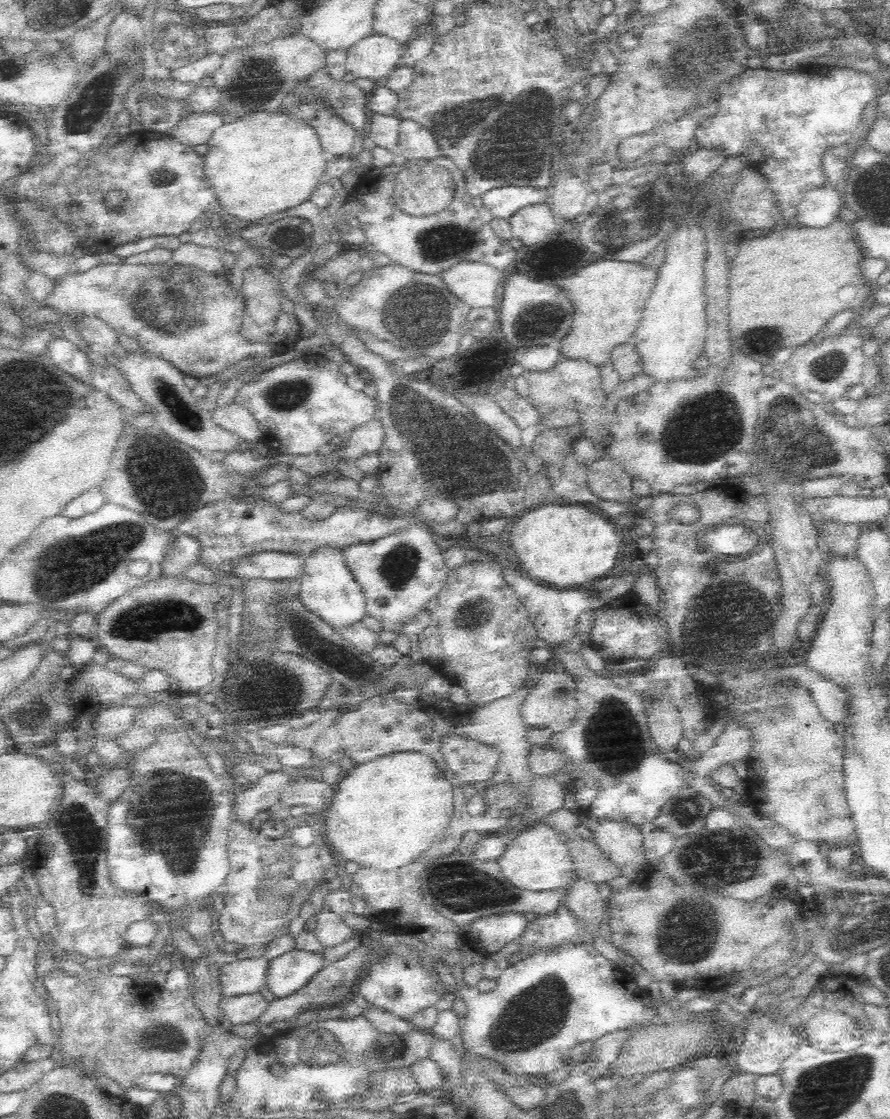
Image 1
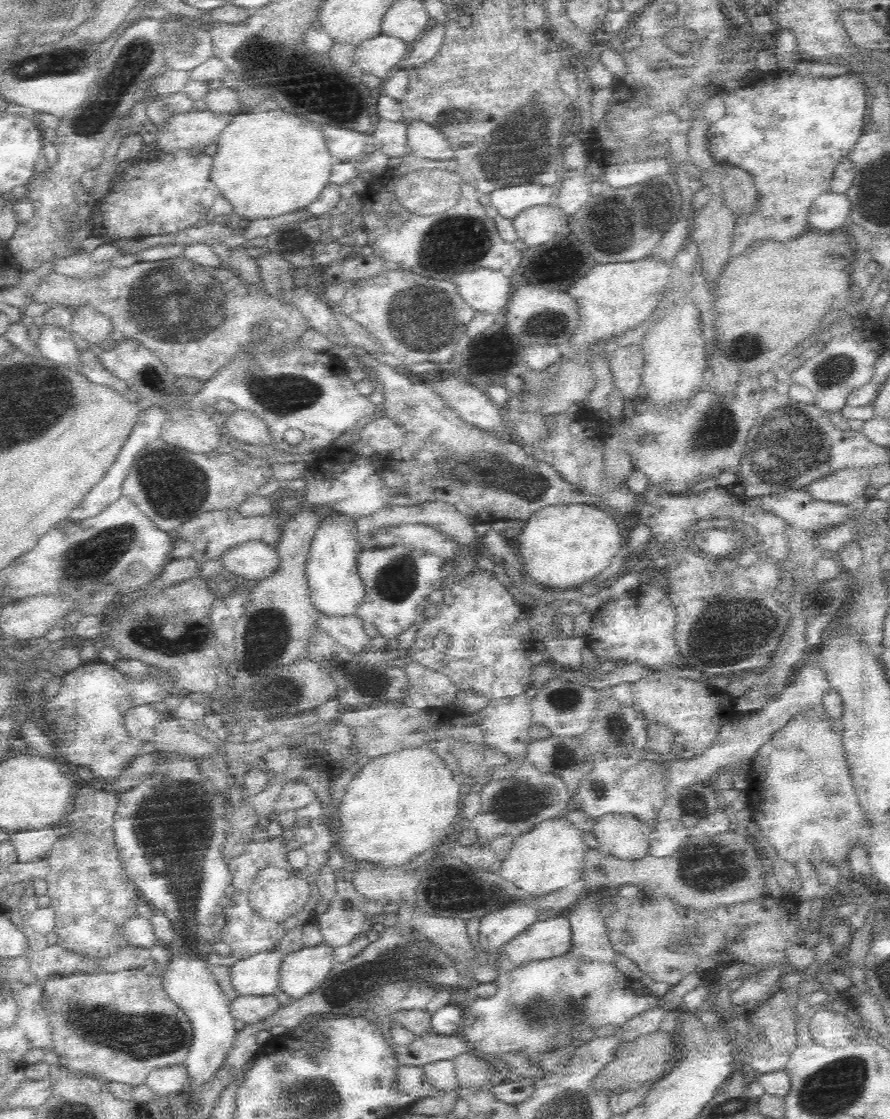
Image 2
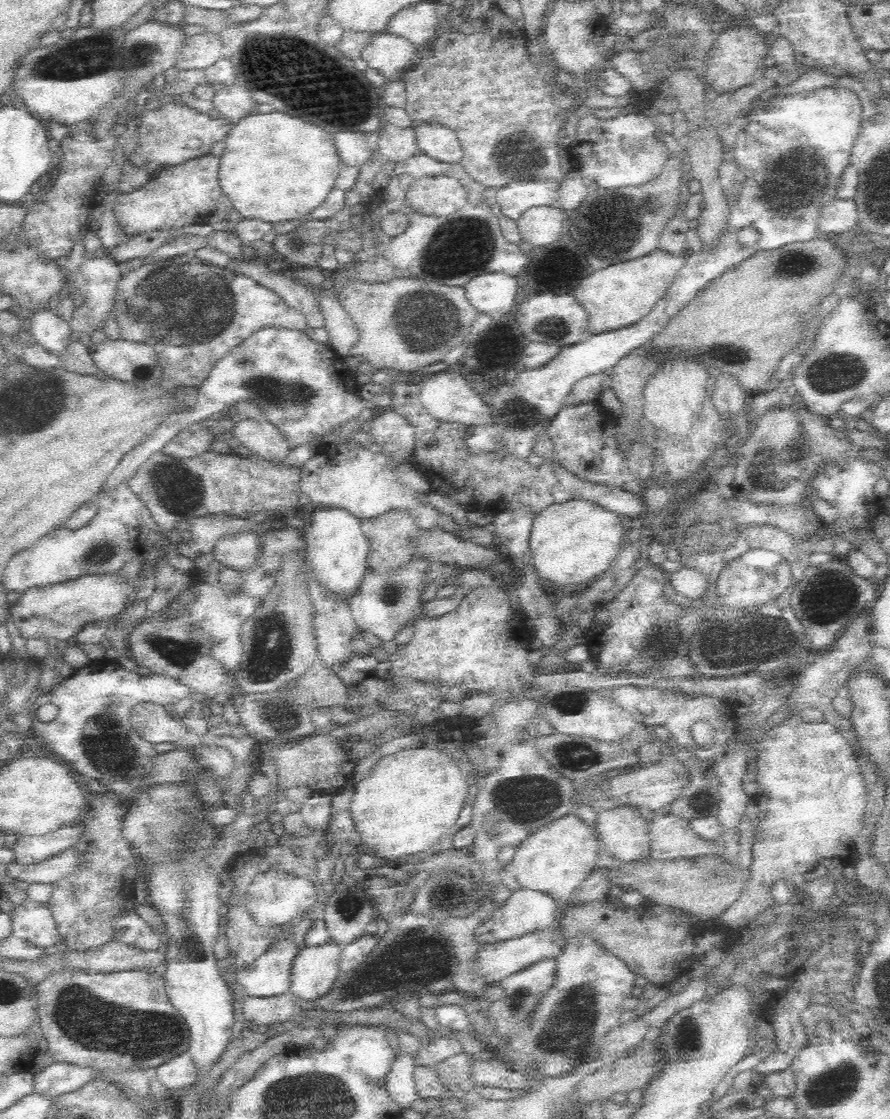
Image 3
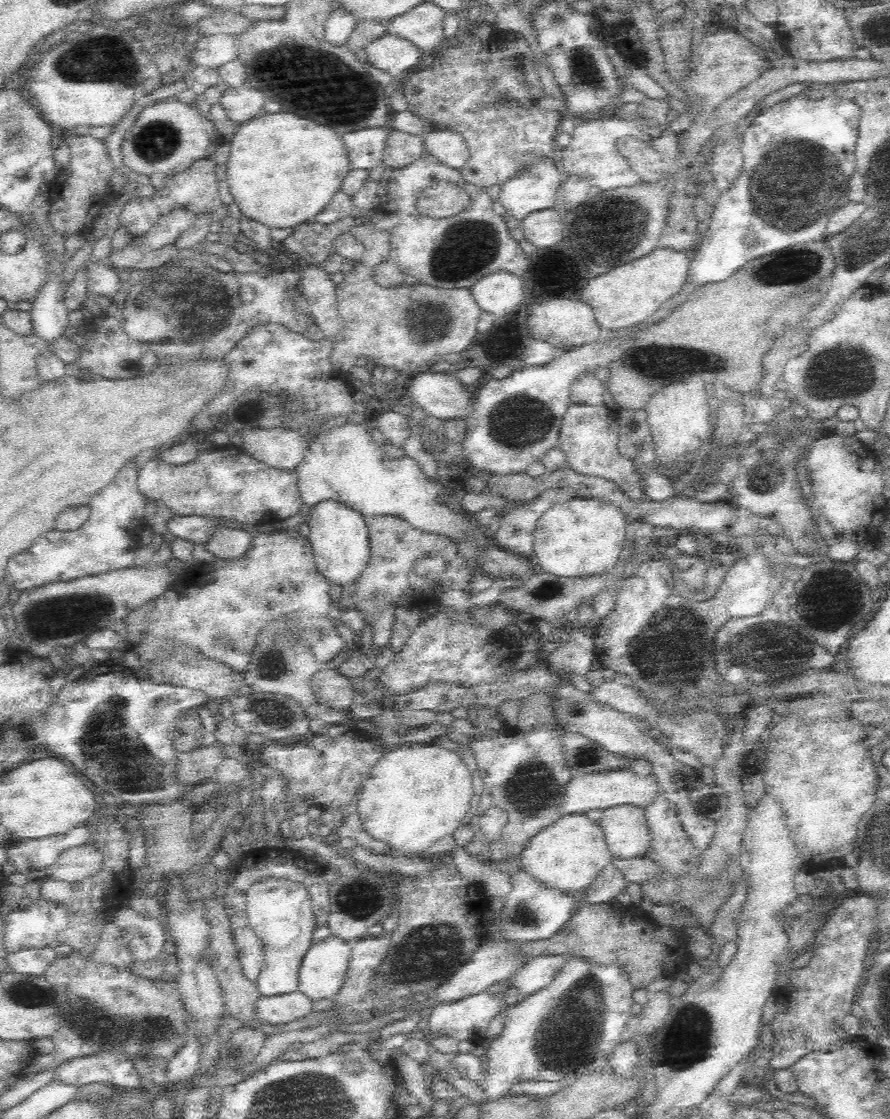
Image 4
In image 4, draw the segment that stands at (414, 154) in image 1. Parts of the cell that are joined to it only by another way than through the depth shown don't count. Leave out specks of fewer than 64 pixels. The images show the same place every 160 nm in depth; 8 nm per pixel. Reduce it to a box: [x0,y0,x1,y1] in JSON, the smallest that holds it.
[423,127,469,169]

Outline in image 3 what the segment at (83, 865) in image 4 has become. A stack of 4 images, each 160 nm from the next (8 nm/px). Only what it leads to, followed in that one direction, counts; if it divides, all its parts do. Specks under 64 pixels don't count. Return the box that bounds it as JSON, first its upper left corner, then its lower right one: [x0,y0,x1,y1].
[6,848,79,885]

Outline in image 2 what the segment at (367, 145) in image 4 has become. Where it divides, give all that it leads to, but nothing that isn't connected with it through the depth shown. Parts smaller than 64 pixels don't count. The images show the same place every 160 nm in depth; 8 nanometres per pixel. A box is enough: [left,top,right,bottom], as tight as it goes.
[320,126,370,162]

